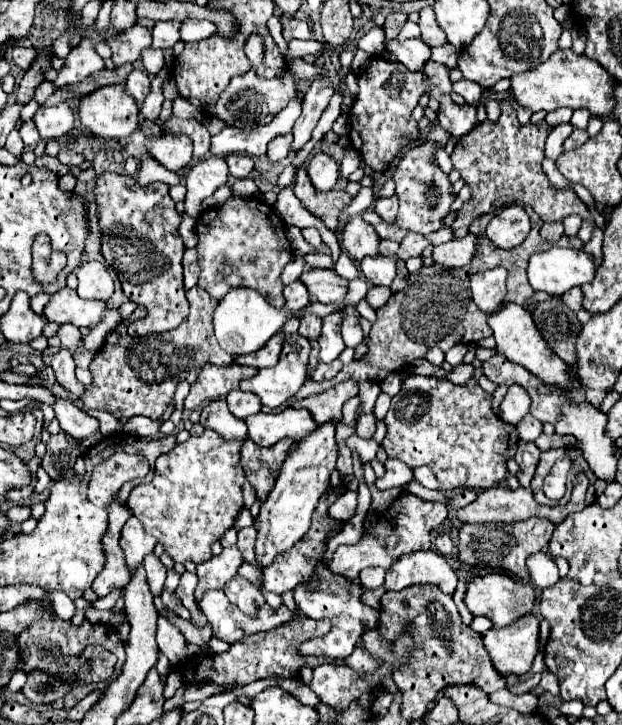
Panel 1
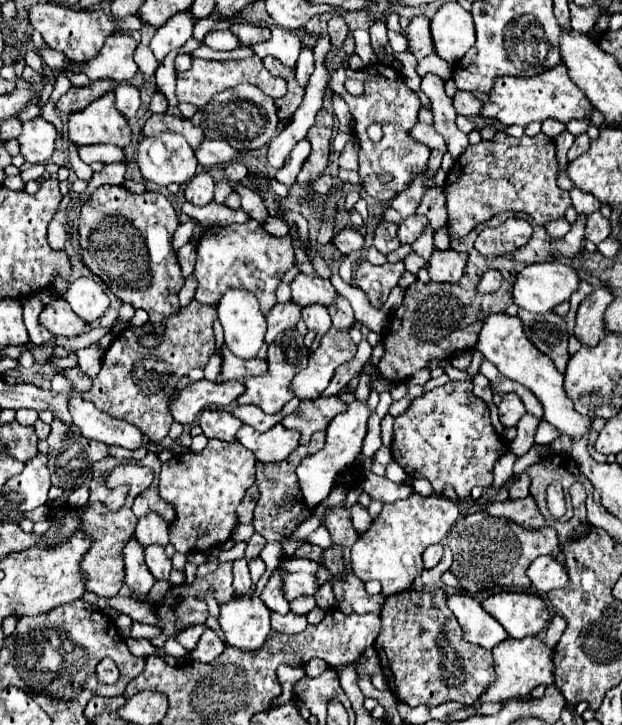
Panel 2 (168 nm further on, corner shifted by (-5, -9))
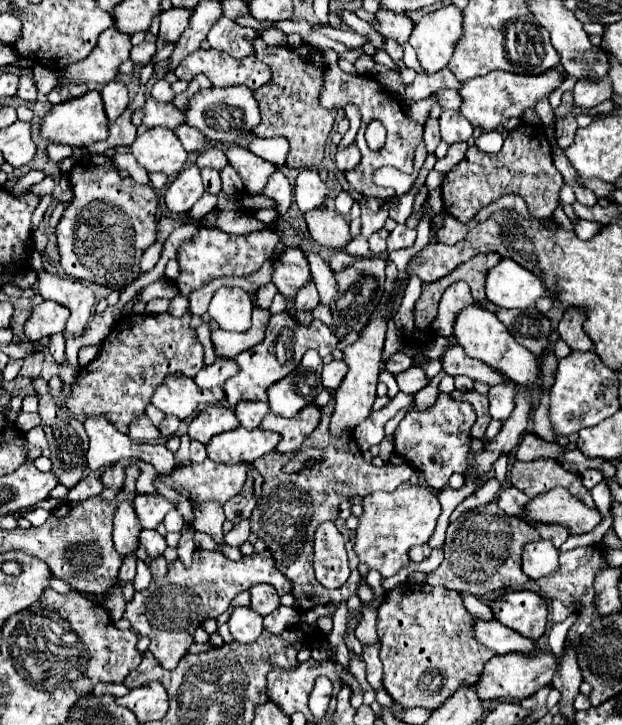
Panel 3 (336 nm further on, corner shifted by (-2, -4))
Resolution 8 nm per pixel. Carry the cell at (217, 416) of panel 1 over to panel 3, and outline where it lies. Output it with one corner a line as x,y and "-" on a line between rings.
208,406
202,412
198,412
196,418
192,418
192,422
188,424
188,436
190,440
198,440
202,444
206,444
212,436
228,432
238,428
240,422
234,416
234,412
226,406

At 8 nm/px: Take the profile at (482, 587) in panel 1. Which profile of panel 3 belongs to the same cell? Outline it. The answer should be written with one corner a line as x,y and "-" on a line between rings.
530,590
508,592
500,600
492,602
490,608
500,624
516,630
526,638
538,640
546,630
548,604
536,592

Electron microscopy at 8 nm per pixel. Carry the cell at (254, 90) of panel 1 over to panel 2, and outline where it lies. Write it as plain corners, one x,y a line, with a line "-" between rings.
243,83
237,87
225,89
223,93
217,93
203,107
201,129
207,139
223,139
235,149
259,149
259,147
267,145
283,129
277,111
279,109
277,109
273,97
259,91
255,85

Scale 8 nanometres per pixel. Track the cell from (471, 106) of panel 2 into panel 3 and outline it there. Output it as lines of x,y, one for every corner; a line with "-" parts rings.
440,90
440,92
436,92
436,98
442,108
448,108
448,110
460,108
460,94
456,90

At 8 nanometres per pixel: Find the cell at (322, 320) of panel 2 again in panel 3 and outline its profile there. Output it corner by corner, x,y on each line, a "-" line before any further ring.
314,282
304,284
296,294
296,310
312,310
318,306
318,302
320,302
320,296

